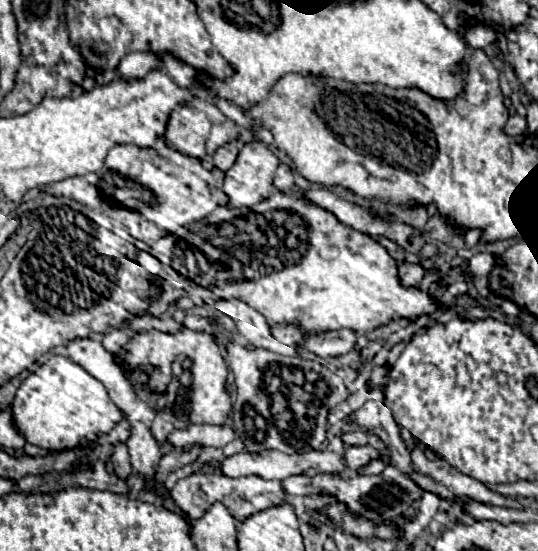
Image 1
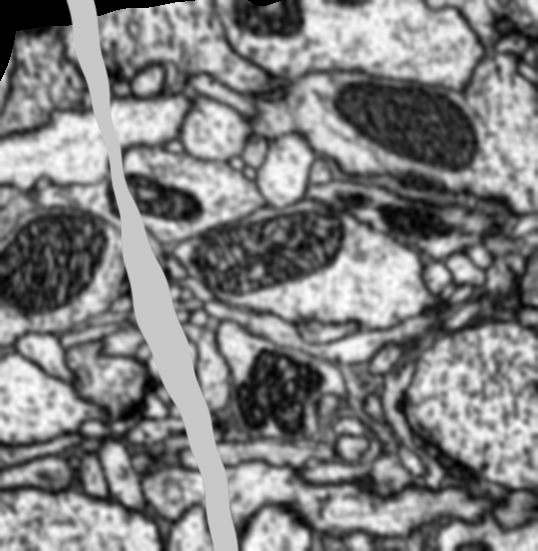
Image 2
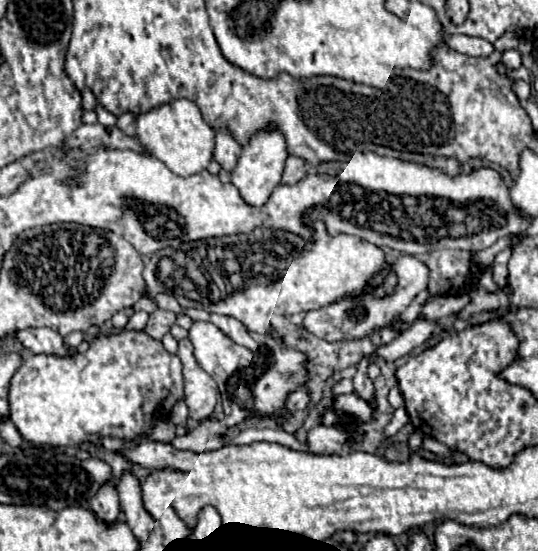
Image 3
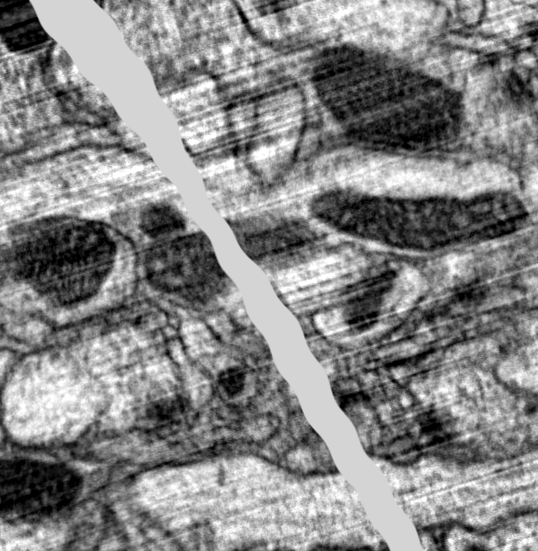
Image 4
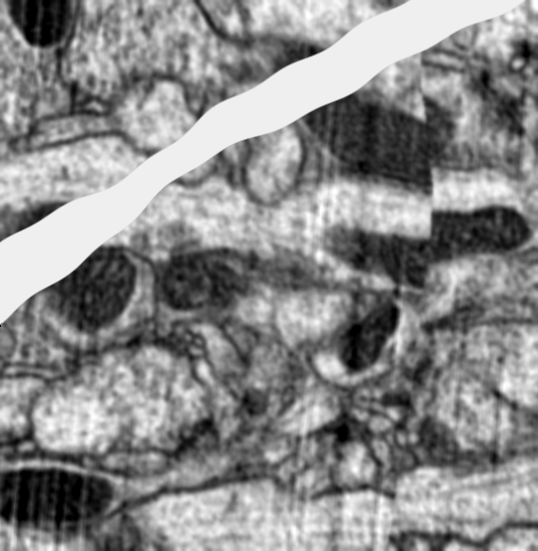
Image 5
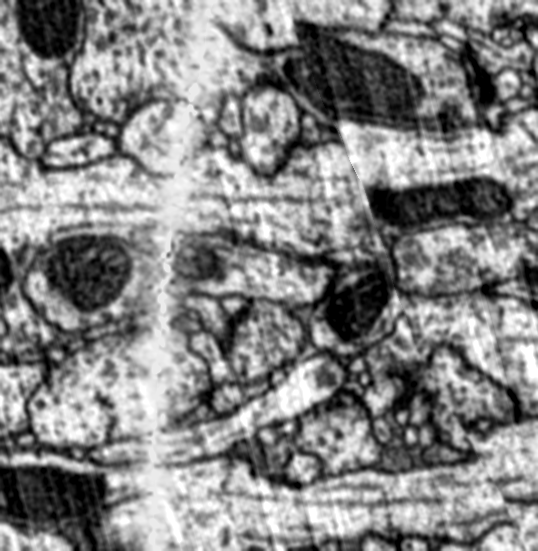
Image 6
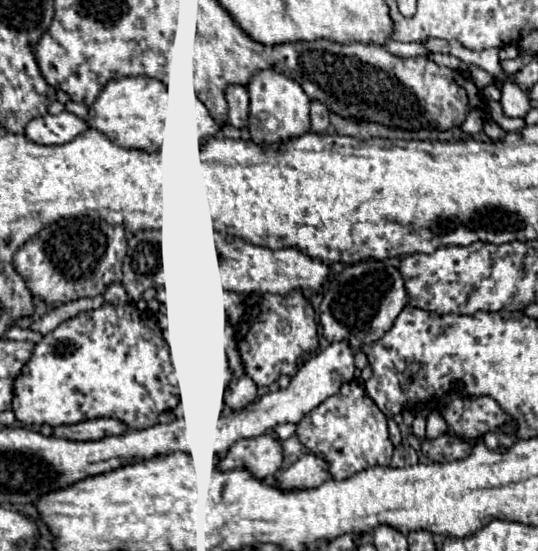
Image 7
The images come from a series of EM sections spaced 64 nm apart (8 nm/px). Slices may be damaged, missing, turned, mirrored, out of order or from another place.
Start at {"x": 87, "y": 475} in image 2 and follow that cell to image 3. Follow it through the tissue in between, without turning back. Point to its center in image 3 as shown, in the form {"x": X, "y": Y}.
{"x": 106, "y": 505}

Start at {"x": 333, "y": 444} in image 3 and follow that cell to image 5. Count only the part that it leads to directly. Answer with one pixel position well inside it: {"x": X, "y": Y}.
{"x": 312, "y": 482}

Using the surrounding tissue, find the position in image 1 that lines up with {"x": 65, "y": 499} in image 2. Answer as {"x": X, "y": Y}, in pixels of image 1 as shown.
{"x": 97, "y": 502}

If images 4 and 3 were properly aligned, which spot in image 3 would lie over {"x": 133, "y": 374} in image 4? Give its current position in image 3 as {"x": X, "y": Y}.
{"x": 142, "y": 376}

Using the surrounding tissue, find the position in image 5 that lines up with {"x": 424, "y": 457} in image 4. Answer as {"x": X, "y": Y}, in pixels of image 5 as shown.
{"x": 420, "y": 466}

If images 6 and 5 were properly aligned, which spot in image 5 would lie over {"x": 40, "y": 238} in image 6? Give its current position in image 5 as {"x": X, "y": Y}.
{"x": 19, "y": 206}

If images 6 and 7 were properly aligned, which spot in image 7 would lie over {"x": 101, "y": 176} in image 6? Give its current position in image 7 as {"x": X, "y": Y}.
{"x": 83, "y": 155}

